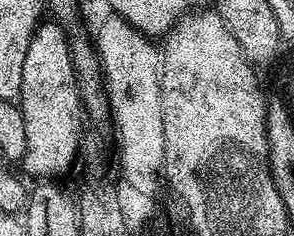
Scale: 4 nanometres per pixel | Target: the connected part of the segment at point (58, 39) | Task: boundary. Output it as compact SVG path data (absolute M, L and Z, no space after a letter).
M42 21L31 36L31 44L27 44L19 109L23 124L27 124L27 152L23 169L29 174L43 174L39 176L68 175L80 148L83 109L73 75L69 36L55 21Z

